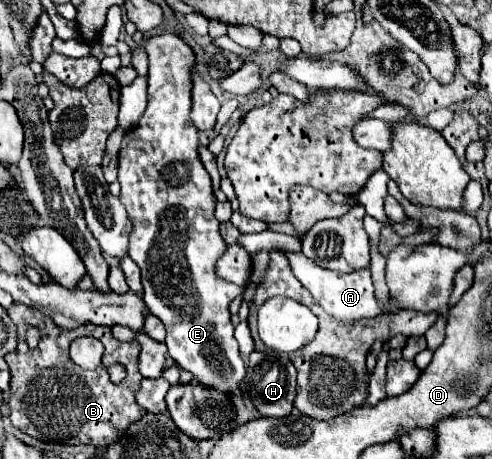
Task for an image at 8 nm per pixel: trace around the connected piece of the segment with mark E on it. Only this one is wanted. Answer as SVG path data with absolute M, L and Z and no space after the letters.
M168 32L146 40L144 50L150 60L148 106L140 116L136 128L124 134L118 152L118 182L122 186L120 202L124 204L132 222L128 256L142 270L142 298L148 310L166 326L168 354L178 362L178 366L190 370L200 384L230 394L234 388L240 386L246 374L228 310L230 302L242 292L242 288L224 282L214 274L214 264L222 256L226 244L220 238L218 222L214 218L216 198L212 194L212 182L198 154L198 130L190 120L194 52L182 38Z

